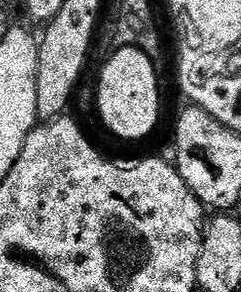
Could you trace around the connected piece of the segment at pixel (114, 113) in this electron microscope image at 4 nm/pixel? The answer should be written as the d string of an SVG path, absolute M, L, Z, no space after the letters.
M123 46L107 60L107 65L99 72L99 93L95 104L99 107L99 120L119 140L143 140L155 128L159 120L159 80L155 77L155 68L151 60L138 47Z

